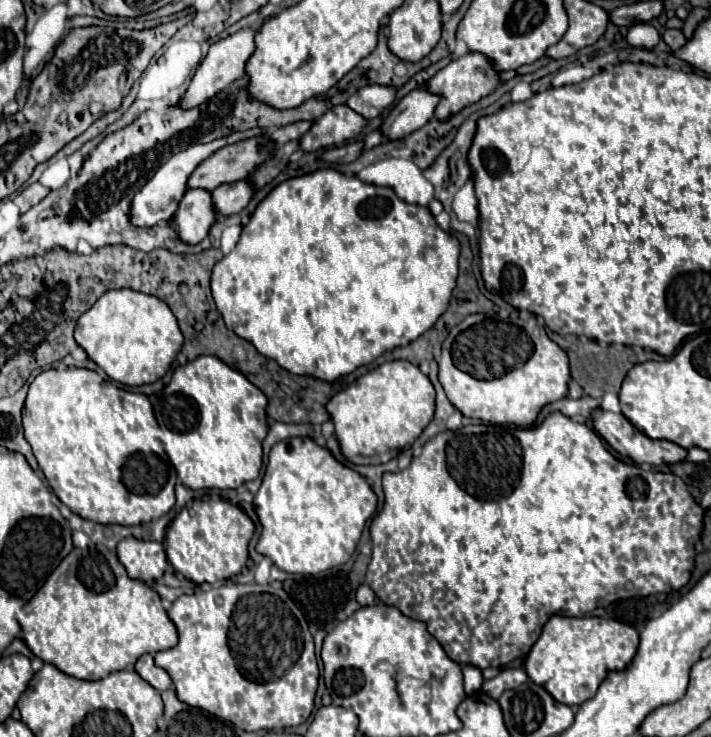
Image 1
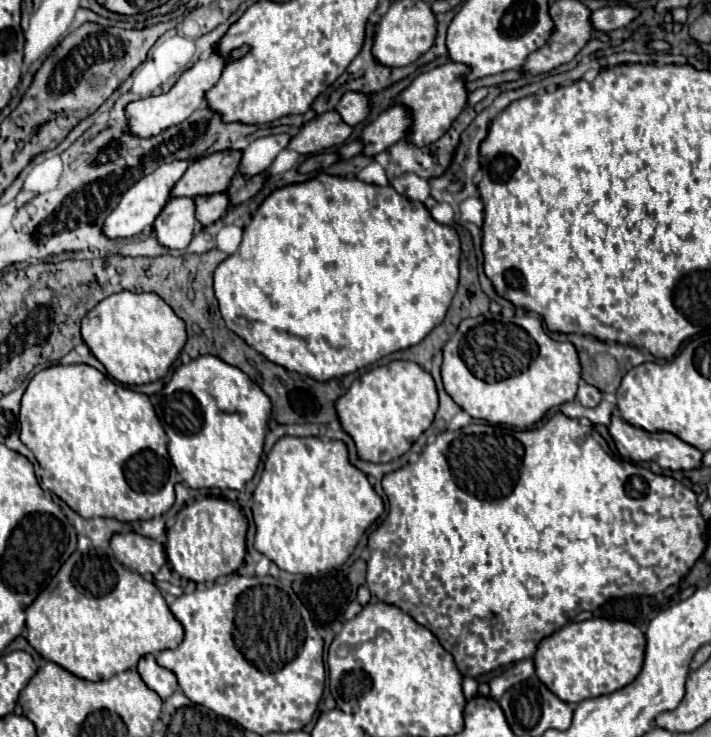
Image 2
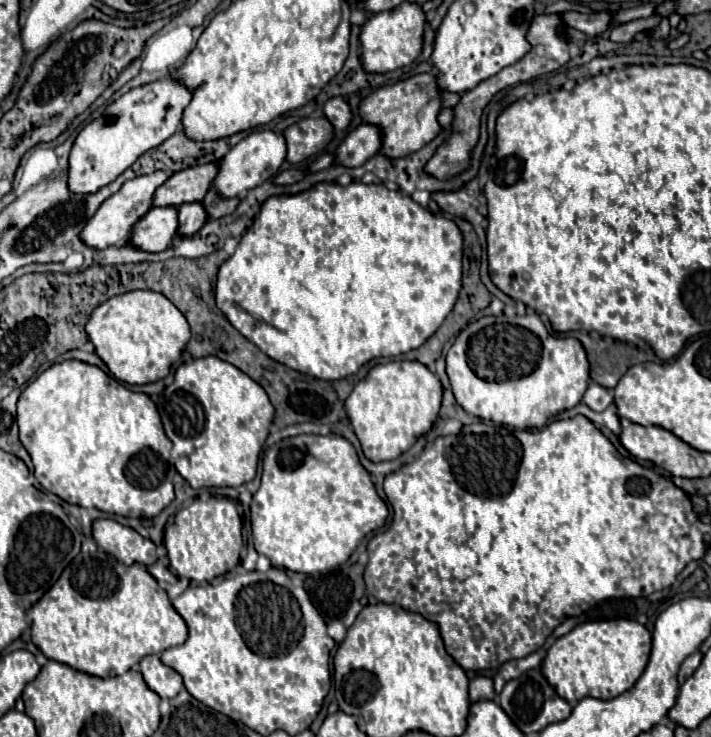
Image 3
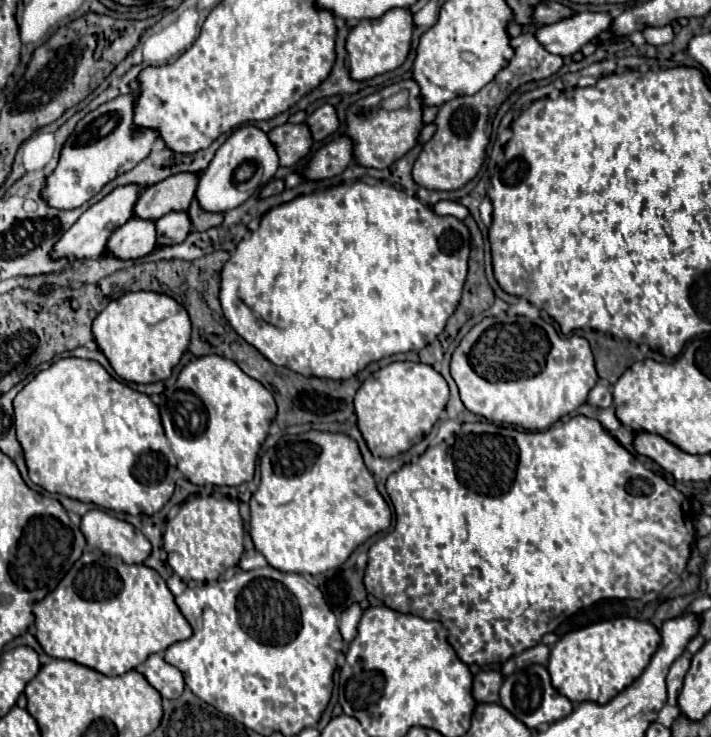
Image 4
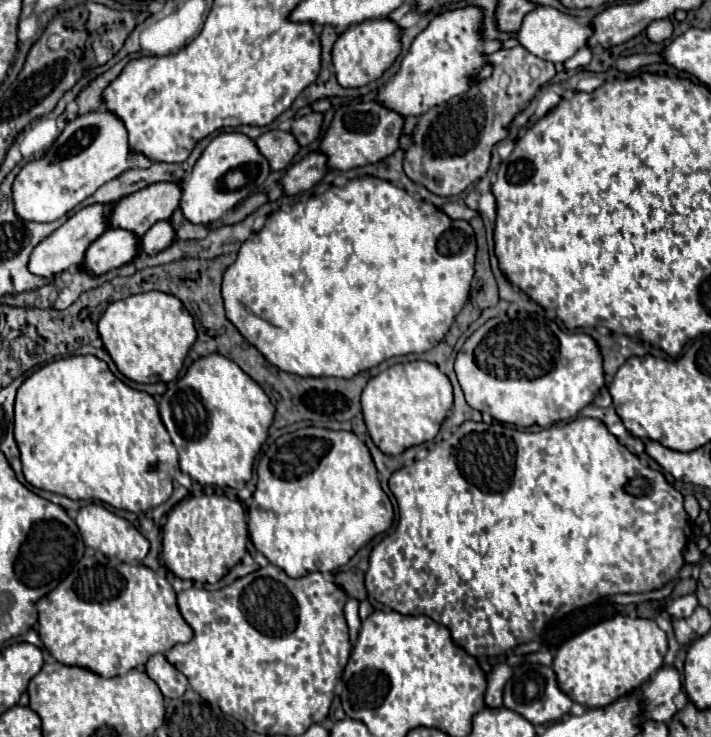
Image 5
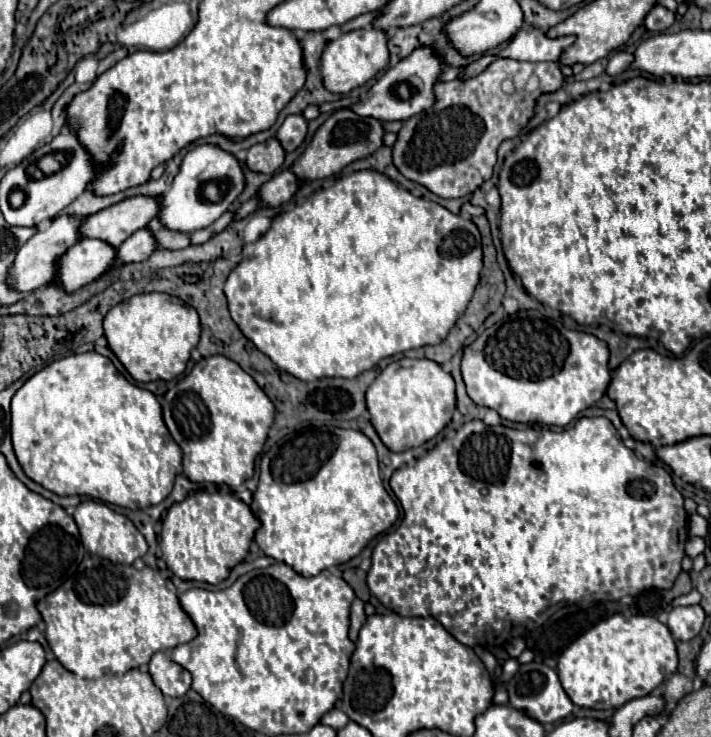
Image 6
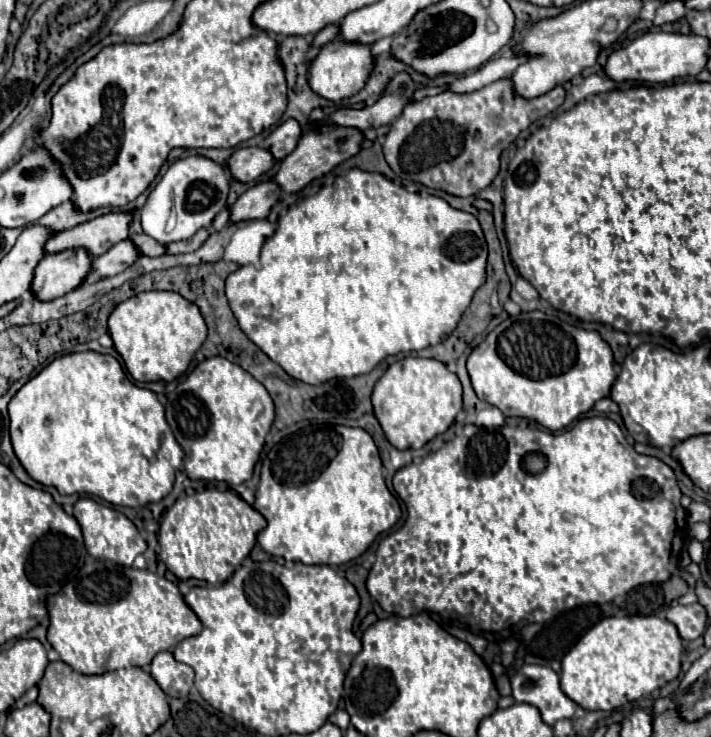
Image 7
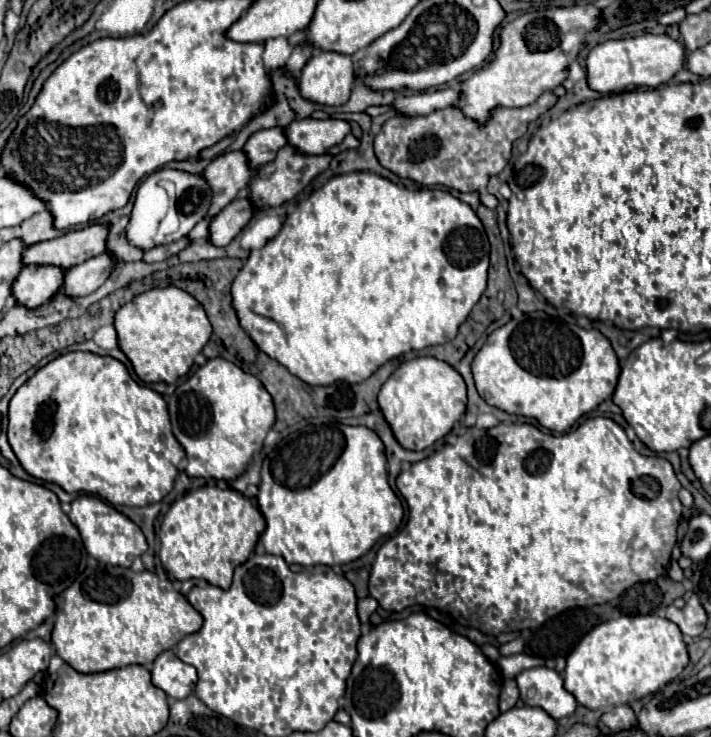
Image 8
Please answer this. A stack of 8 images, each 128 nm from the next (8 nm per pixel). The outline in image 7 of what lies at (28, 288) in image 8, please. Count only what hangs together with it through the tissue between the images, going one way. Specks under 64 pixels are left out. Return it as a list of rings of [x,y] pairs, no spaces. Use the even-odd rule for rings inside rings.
[[[68,250],[44,256],[34,268],[30,290],[38,300],[54,300],[78,288],[90,272],[92,258],[84,250]]]

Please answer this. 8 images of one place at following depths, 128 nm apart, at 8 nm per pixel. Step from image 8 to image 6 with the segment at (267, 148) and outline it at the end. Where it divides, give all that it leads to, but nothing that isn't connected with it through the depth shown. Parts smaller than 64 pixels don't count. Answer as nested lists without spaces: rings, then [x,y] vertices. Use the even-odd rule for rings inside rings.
[[[288,116],[276,132],[276,140],[282,144],[284,152],[294,152],[306,138],[308,126],[302,116]]]

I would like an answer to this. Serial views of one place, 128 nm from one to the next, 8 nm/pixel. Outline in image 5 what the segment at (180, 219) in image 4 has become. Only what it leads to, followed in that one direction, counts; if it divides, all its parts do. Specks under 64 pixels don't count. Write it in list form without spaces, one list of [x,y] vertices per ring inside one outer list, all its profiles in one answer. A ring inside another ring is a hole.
[[[160,220],[140,238],[138,248],[140,248],[140,252],[144,252],[148,256],[154,256],[156,252],[162,252],[172,242],[174,242],[174,230],[172,230],[170,222]]]

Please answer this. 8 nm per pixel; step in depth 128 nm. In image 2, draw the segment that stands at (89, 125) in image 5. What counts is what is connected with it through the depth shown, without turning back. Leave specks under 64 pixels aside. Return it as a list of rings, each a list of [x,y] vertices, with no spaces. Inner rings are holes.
[[[212,52],[208,58],[200,58],[198,62],[194,62],[192,68],[184,70],[180,80],[168,92],[128,102],[124,108],[128,120],[126,132],[136,138],[148,138],[148,136],[158,136],[160,132],[184,122],[204,102],[204,94],[216,84],[216,80],[222,74],[222,68],[224,68],[224,58],[218,52]],[[112,140],[110,144],[106,144],[104,148],[100,148],[100,150],[96,152],[94,162],[96,162],[96,164],[108,164],[108,162],[116,160],[116,158],[120,156],[120,152],[122,152],[122,142],[120,142],[120,140]]]

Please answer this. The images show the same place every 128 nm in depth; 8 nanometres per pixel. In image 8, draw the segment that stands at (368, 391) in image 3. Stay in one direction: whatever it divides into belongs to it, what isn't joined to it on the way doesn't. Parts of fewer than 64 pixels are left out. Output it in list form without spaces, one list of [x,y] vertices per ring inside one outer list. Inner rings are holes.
[[[426,356],[400,364],[384,382],[378,404],[396,440],[408,450],[424,450],[444,438],[466,410],[466,384],[446,362]]]

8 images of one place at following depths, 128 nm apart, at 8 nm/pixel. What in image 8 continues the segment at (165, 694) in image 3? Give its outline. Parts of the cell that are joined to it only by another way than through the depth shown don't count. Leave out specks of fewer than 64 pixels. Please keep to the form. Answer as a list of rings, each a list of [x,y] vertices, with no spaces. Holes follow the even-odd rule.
[[[166,650],[152,664],[152,684],[168,696],[182,700],[196,686],[196,668],[182,662],[174,650]]]

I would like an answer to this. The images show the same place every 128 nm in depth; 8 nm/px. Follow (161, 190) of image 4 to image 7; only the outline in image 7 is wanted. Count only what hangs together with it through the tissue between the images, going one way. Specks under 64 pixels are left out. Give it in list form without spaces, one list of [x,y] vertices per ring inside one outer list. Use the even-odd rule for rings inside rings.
[[[110,212],[98,216],[90,222],[78,224],[70,230],[56,232],[44,244],[46,254],[58,254],[72,248],[84,248],[88,256],[96,258],[104,254],[108,248],[128,238],[128,224],[132,220],[130,212]]]

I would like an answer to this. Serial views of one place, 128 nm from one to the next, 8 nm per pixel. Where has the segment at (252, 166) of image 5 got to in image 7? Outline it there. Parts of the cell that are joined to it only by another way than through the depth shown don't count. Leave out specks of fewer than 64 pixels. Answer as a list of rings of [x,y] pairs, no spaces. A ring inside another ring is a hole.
[[[204,156],[182,158],[166,170],[166,174],[160,178],[160,182],[148,194],[146,204],[142,206],[142,230],[160,244],[188,240],[200,228],[206,228],[214,220],[214,216],[226,206],[228,188],[230,188],[230,182],[228,182],[228,176],[226,176],[226,172],[220,164],[216,164],[216,162],[212,162]],[[204,184],[214,190],[212,198],[204,196]],[[172,206],[176,208],[178,220],[176,220],[176,228],[168,234],[166,232],[166,222],[170,218]]]

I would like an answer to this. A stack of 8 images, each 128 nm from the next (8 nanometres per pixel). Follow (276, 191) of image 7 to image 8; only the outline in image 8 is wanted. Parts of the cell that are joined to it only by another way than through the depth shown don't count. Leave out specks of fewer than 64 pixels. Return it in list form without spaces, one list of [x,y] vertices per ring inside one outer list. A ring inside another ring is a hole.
[[[240,198],[230,202],[218,216],[212,218],[208,230],[210,230],[210,242],[216,246],[228,246],[232,238],[250,222],[254,216],[254,208],[248,198]]]

